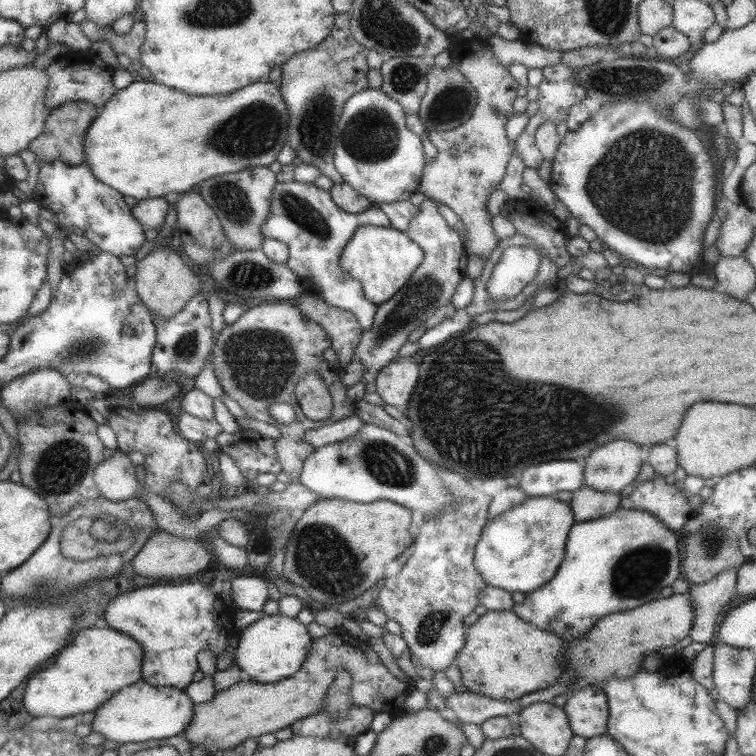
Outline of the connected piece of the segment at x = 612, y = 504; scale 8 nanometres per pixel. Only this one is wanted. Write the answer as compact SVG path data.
M587 486L573 490L571 493L571 501L568 504L575 523L599 518L620 506L620 494L601 493Z

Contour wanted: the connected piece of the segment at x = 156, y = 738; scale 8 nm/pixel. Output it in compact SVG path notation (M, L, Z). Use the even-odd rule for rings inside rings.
M141 680L121 688L95 708L90 722L91 731L99 732L104 740L112 740L116 744L141 744L143 741L159 743L164 738L183 733L193 718L193 706L194 702L191 702L184 690L174 686L153 686Z

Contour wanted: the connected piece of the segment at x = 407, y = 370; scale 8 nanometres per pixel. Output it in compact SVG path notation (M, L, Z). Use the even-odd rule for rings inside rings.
M397 356L377 372L374 384L377 394L385 404L403 412L419 378L419 366L410 357Z

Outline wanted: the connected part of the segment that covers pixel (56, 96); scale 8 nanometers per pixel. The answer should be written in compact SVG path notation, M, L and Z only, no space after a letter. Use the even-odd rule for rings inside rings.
M75 60L75 62L56 62L53 61L47 68L47 90L45 91L45 106L48 110L57 108L63 102L85 101L93 104L100 110L109 100L109 97L115 94L115 87L109 76L109 68L107 66L97 66L89 60Z

